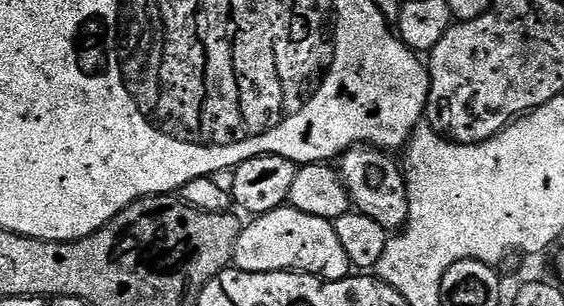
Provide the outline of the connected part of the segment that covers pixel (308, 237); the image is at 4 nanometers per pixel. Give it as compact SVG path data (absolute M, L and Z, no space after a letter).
M290 204L252 217L250 221L244 225L241 236L237 236L234 269L258 274L289 270L324 278L327 282L336 282L352 273L349 256L345 256L345 248L341 248L341 240L337 240L334 221L309 216L309 212L301 212Z

